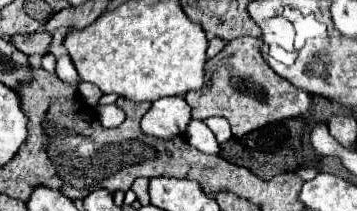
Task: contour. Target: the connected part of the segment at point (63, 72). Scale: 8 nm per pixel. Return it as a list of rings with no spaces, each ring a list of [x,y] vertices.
[[[67,54],[57,58],[57,76],[59,76],[63,82],[71,84],[71,86],[81,84],[81,78],[79,78],[79,74],[77,74],[77,70],[75,70],[75,66],[73,66],[73,62],[71,62],[71,58],[69,58]]]

